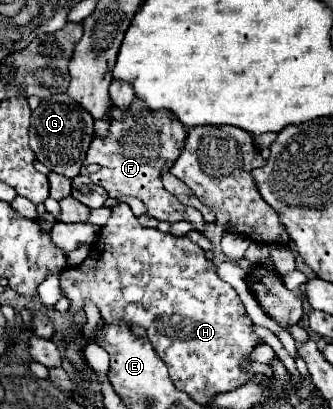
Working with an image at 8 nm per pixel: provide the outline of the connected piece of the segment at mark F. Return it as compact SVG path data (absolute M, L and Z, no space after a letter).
M135 98L127 112L119 112L117 108L111 110L109 134L103 140L93 138L83 164L101 166L101 170L97 174L89 174L89 178L95 184L103 186L111 198L135 196L145 204L149 216L153 216L157 220L167 220L171 224L179 222L179 220L189 220L189 222L193 222L195 230L203 232L205 220L203 220L201 212L175 200L173 194L169 194L161 184L161 176L171 168L175 158L179 158L181 148L185 144L185 136L187 136L187 130L175 118L175 114L171 114L167 110L151 112L145 108L145 104L141 100Z

